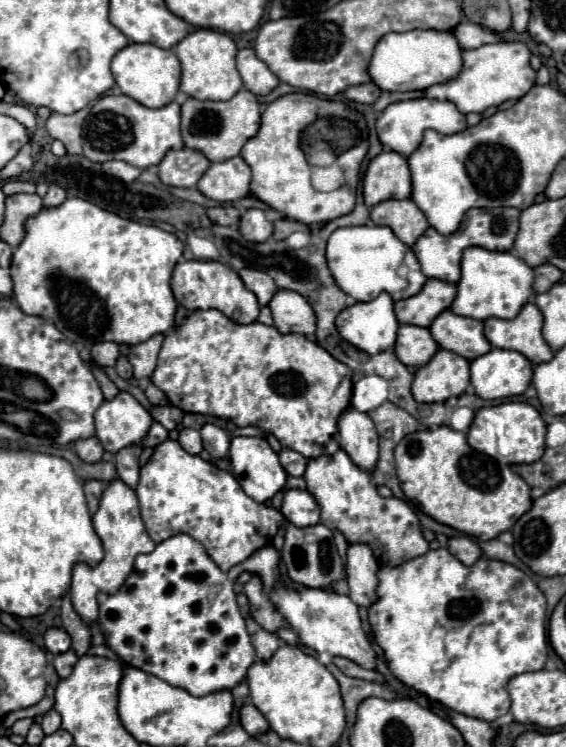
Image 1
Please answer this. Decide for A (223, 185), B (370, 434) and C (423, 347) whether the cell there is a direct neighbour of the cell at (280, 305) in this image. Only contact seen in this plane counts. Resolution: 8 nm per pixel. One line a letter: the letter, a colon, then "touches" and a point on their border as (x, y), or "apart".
A: apart
B: apart
C: apart

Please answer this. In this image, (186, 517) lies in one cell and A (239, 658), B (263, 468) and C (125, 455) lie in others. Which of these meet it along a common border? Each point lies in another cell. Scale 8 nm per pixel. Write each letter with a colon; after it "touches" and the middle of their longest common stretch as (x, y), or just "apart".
A: touches (197, 542)
B: touches (245, 492)
C: touches (138, 476)

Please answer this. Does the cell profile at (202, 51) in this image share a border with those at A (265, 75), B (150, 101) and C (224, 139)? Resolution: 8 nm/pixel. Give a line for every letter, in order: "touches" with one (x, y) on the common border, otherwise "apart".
A: touches (237, 69)
B: touches (180, 69)
C: touches (211, 99)

